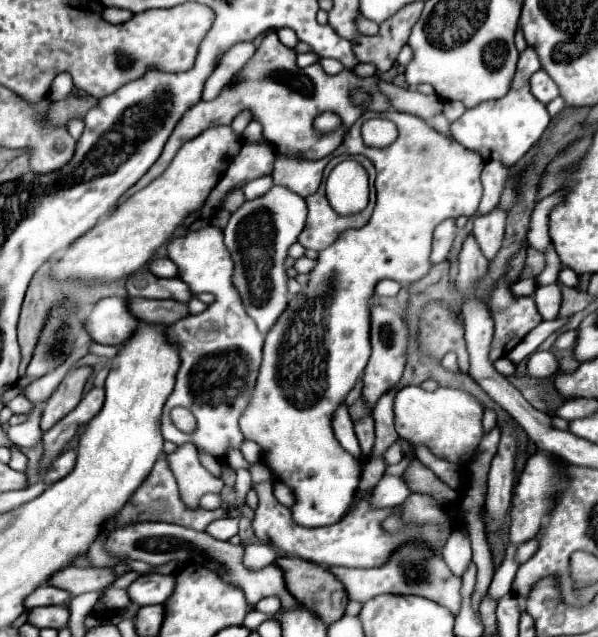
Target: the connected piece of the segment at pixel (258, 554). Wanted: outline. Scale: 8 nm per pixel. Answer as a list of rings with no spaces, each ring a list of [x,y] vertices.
[[[253,542],[245,546],[245,562],[255,570],[259,570],[259,566],[267,566],[275,562],[275,558],[277,558],[277,552],[267,542]]]

